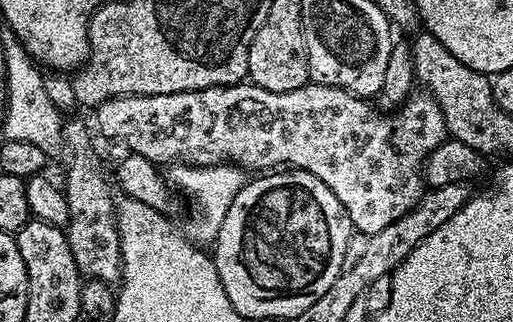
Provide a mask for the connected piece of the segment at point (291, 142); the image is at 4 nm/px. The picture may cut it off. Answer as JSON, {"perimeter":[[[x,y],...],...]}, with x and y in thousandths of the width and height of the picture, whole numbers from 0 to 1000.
{"perimeter":[[[470,255],[464,261],[439,261],[425,273],[396,273],[384,286],[292,292],[290,298],[220,298],[218,307],[195,323],[193,335],[185,339],[183,360],[187,360],[187,385],[195,394],[197,416],[207,432],[228,435],[230,444],[244,447],[250,457],[248,469],[251,475],[285,491],[306,516],[322,516],[320,509],[335,516],[345,503],[357,503],[380,509],[386,522],[415,522],[421,509],[446,506],[462,512],[476,528],[485,528],[483,522],[538,528],[548,516],[559,516],[569,528],[612,540],[620,553],[628,553],[628,565],[635,565],[635,578],[643,578],[643,590],[651,590],[651,615],[659,615],[659,627],[667,627],[667,640],[682,677],[688,711],[696,720],[708,720],[712,733],[721,736],[737,727],[737,714],[752,714],[752,702],[760,702],[760,689],[776,689],[776,677],[784,677],[784,665],[791,665],[809,646],[830,593],[823,543],[827,497],[864,435],[875,432],[875,419],[854,317],[825,280],[805,283],[795,307],[778,326],[772,345],[780,348],[768,351],[766,360],[747,360],[745,351],[731,348],[717,323],[723,320],[708,298],[692,298],[686,286],[676,286],[651,267],[635,267],[634,261],[602,255],[591,261],[581,280],[528,286],[526,280],[511,280],[501,261]]]}

